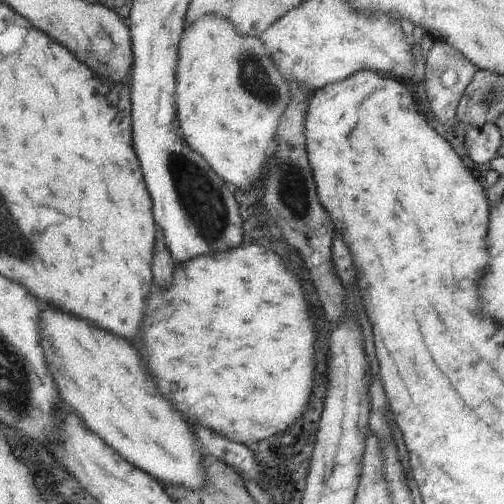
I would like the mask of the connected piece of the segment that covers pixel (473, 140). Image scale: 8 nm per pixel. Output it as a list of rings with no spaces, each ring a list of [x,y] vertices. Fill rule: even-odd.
[[[483,124],[465,132],[465,150],[475,168],[485,168],[503,146],[503,134],[495,124]]]

